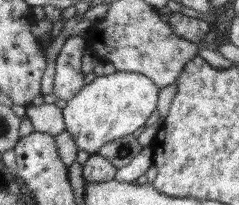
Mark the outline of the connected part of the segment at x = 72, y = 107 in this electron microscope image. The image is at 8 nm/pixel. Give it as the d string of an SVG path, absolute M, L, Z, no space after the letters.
M116 71L103 77L95 77L77 96L67 101L62 111L65 131L71 134L79 151L90 155L98 154L103 145L132 135L147 123L157 108L159 92L155 82L140 73Z

